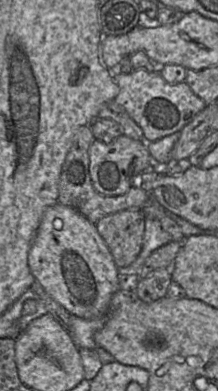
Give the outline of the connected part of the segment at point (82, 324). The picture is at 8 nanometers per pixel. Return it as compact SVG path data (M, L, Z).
M75 315L70 316L69 334L78 348L86 348L95 351L103 364L114 361L114 357L94 340L94 334L100 330L106 321L106 317L83 319Z

